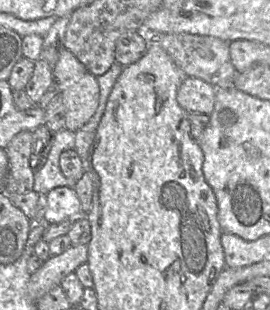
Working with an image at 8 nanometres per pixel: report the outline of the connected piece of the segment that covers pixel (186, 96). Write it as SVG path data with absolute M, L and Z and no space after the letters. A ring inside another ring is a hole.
M185 77L177 91L179 105L188 113L210 115L217 87L196 77Z

